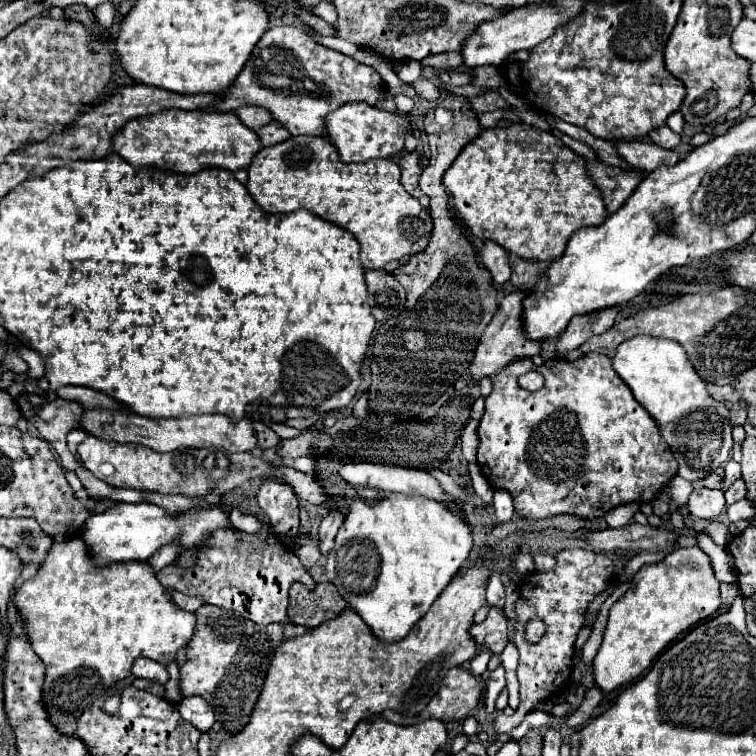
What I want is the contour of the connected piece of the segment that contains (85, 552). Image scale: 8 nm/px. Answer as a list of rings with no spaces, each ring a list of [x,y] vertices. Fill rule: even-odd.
[[[78,537],[54,543],[54,547],[48,551],[44,565],[40,565],[36,577],[28,579],[16,593],[16,605],[26,621],[28,639],[36,655],[46,665],[46,679],[44,679],[46,707],[48,705],[62,709],[90,707],[90,703],[102,697],[110,685],[130,675],[132,663],[138,657],[148,657],[162,665],[170,665],[176,659],[176,653],[190,643],[196,631],[196,613],[184,611],[172,601],[172,595],[158,581],[148,561],[124,561],[98,567],[94,563],[90,547]]]

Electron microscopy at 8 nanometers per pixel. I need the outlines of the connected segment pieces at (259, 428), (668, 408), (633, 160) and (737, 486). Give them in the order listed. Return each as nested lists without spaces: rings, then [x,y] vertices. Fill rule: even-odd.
[[[262,421],[254,423],[254,430],[257,437],[257,445],[262,449],[275,448],[280,437]]]
[[[636,335],[618,345],[612,359],[618,377],[630,387],[636,401],[656,419],[662,437],[668,441],[676,461],[678,475],[686,481],[696,481],[720,469],[732,449],[728,409],[710,397],[706,383],[700,379],[684,347],[672,339]]]
[[[616,141],[614,145],[618,149],[618,155],[632,167],[638,167],[642,171],[654,171],[662,165],[676,165],[680,161],[680,155],[676,151],[664,149],[656,143],[646,141]]]
[[[743,479],[735,481],[731,487],[724,493],[726,504],[732,505],[736,501],[744,499],[747,494],[747,488]]]

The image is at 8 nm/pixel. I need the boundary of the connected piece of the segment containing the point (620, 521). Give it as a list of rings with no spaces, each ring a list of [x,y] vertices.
[[[624,503],[624,505],[618,505],[616,509],[608,511],[606,513],[608,527],[624,527],[624,525],[628,525],[638,509],[640,509],[638,503]]]

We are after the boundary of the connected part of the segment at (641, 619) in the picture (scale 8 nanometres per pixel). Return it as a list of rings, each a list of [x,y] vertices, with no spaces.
[[[698,547],[676,549],[654,565],[644,565],[632,579],[628,591],[612,605],[604,641],[594,657],[596,685],[612,691],[642,677],[660,651],[680,633],[720,607],[720,583],[710,565],[710,557]]]

